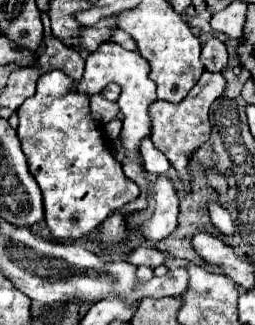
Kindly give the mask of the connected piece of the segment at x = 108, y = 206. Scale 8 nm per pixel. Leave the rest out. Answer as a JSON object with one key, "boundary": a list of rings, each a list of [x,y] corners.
{"boundary":[[[54,70],[40,76],[36,96],[16,112],[20,118],[18,138],[44,198],[44,224],[50,238],[66,244],[88,236],[112,212],[136,200],[140,188],[128,180],[112,156],[112,146],[102,136],[102,126],[90,120],[88,96],[72,92],[66,74]]]}

